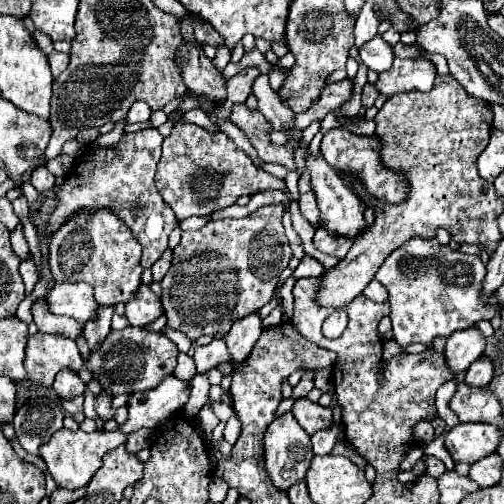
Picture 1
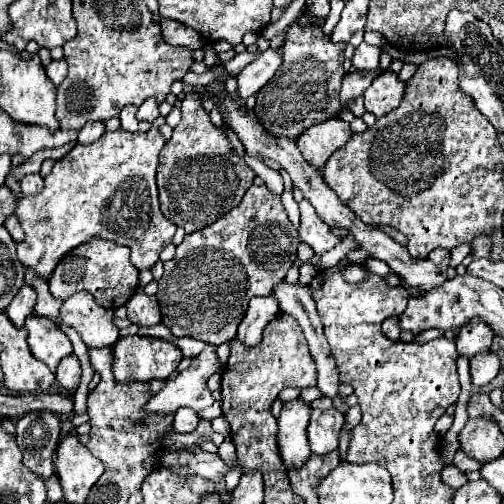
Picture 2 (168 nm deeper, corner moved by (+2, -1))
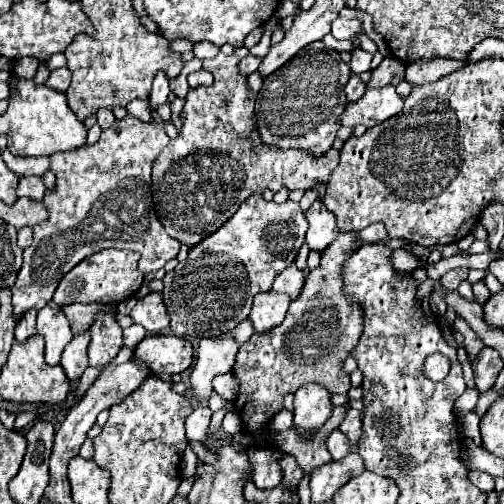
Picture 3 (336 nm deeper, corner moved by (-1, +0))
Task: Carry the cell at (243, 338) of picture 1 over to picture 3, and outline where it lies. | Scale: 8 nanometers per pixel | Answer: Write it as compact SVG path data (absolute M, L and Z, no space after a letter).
M262 292L254 296L254 306L250 312L250 320L256 328L256 332L266 332L268 328L274 328L280 324L288 312L292 298L288 294L280 292Z

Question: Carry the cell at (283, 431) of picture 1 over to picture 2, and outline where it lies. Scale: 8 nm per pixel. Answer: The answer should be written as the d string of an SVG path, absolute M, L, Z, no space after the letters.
M293 399L289 403L283 405L279 417L277 417L277 425L279 425L279 433L277 433L277 447L279 447L279 455L283 459L283 465L287 469L295 467L299 469L301 465L305 465L305 461L311 455L309 443L307 443L307 425L309 425L309 403L301 401L301 399Z

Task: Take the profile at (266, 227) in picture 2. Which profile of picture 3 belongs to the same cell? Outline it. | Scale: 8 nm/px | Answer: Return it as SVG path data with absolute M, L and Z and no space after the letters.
M260 194L248 196L238 208L238 212L212 236L204 238L196 248L190 250L188 260L178 264L172 272L164 276L164 304L170 314L170 328L176 336L182 338L214 338L224 332L234 330L242 320L248 318L252 308L252 298L260 292L268 292L272 288L274 278L294 264L300 246L304 244L304 234L308 230L308 222L300 204L288 200L284 204L266 202Z

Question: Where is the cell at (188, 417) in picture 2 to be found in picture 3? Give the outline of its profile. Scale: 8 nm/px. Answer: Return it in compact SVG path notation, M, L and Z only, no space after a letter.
M188 443L184 456L182 457L183 465L185 468L182 468L182 478L189 478L195 474L198 458L195 452L192 450L191 446Z

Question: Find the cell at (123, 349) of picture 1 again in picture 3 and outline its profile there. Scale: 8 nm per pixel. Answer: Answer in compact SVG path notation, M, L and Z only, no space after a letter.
M146 336L134 348L134 358L144 360L152 374L182 374L194 362L194 348L178 336Z

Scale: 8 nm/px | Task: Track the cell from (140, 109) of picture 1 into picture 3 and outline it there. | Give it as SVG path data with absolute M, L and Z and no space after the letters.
M158 72L154 76L154 84L152 84L152 92L150 92L150 108L156 110L158 104L164 104L168 100L168 94L170 94L170 78L166 76L166 72Z

